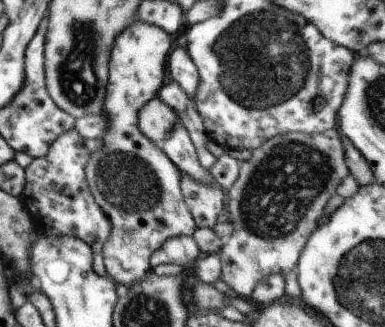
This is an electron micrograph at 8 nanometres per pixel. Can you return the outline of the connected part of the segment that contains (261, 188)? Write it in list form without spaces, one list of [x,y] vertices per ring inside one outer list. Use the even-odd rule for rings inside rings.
[[[337,128],[315,134],[280,134],[251,151],[251,158],[242,163],[239,176],[229,189],[229,222],[233,224],[233,233],[217,253],[222,267],[219,279],[241,298],[251,300],[255,287],[265,277],[272,274],[284,277],[295,270],[308,238],[318,228],[317,222],[324,221],[324,207],[336,195],[343,179],[350,174],[340,135]]]

